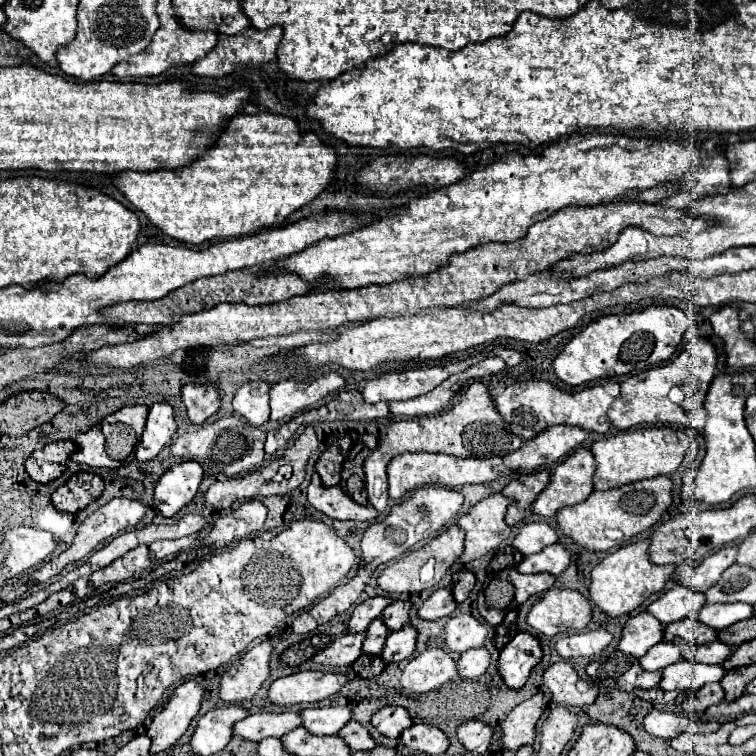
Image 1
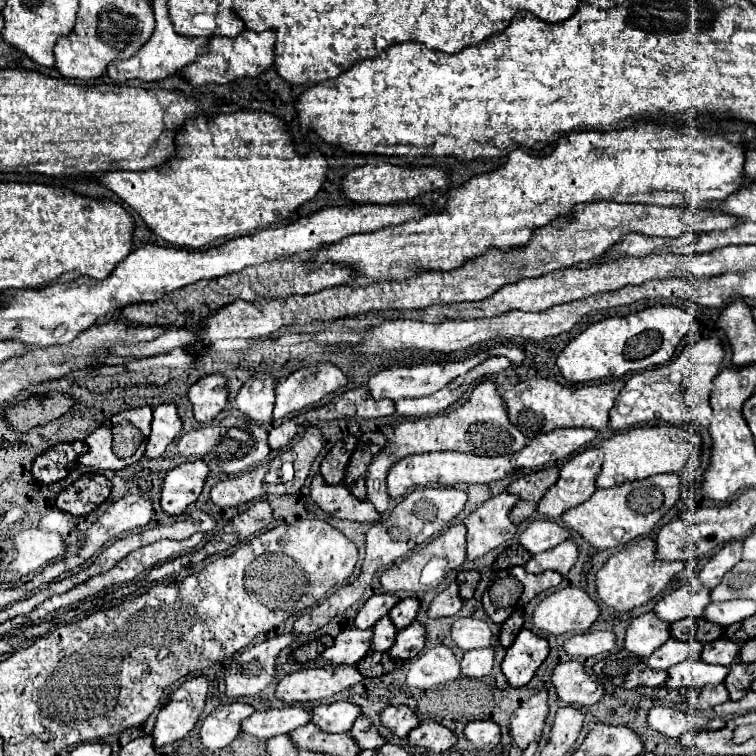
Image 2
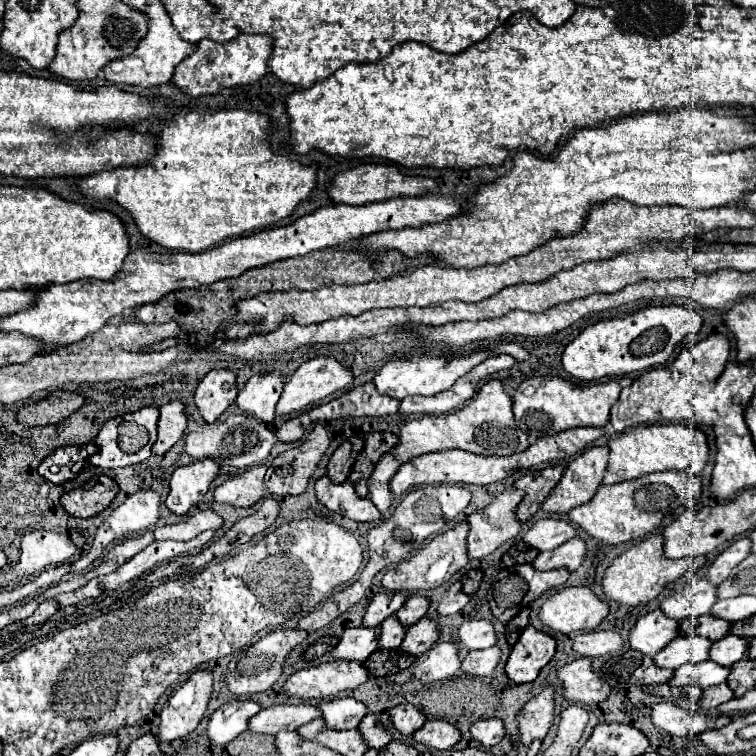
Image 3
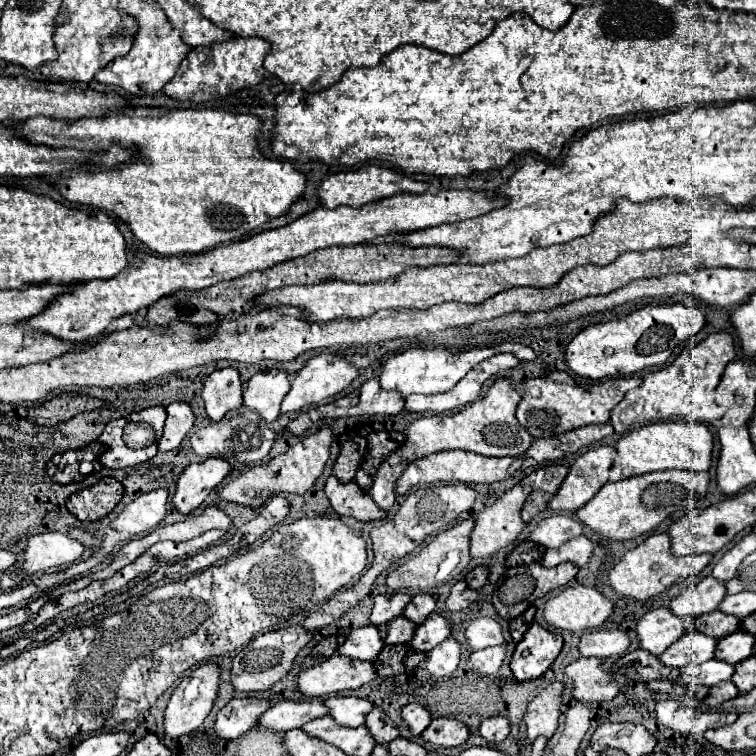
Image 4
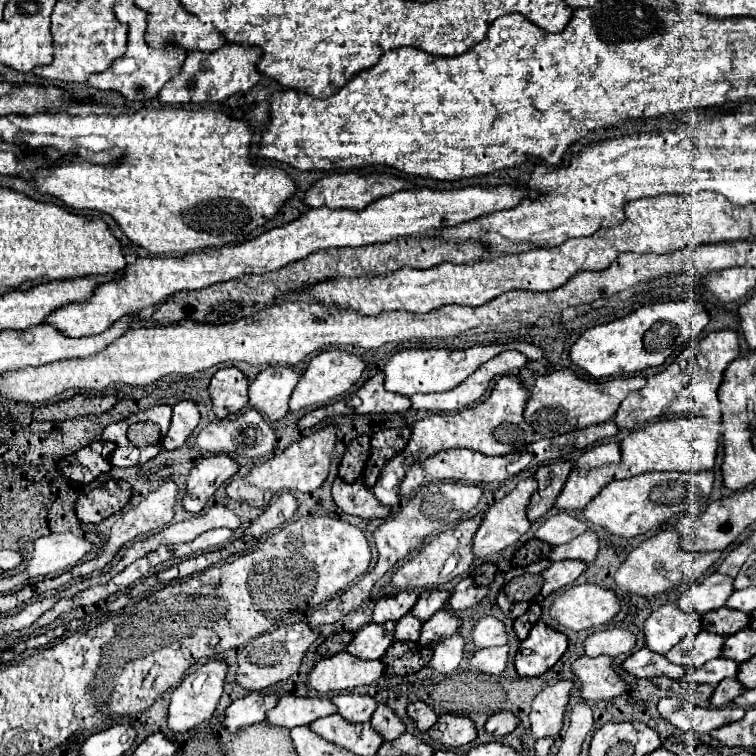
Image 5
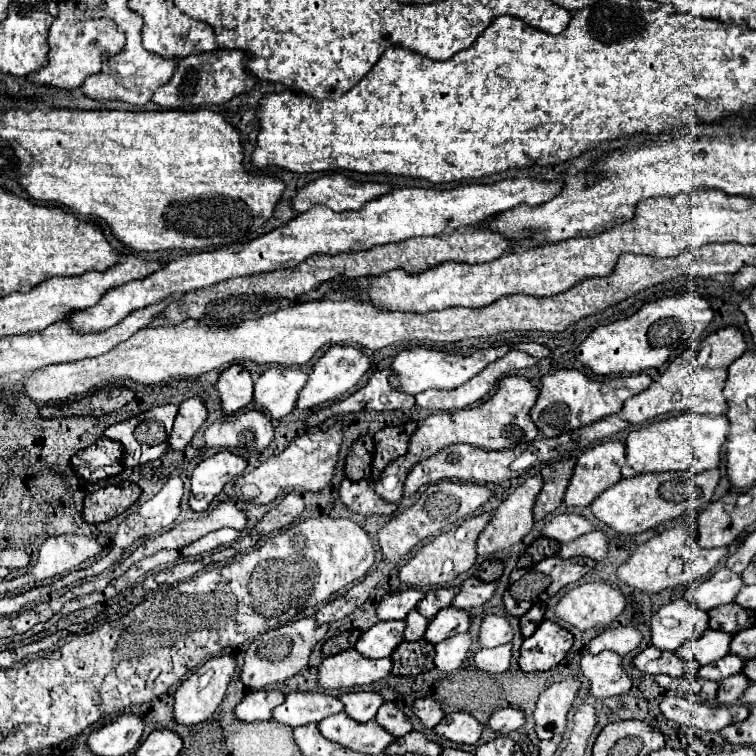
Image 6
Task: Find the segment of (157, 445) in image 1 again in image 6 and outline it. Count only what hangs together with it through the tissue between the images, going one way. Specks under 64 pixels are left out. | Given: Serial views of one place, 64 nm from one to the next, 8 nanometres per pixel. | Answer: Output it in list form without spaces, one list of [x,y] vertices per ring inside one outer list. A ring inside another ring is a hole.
[[[196,396],[196,398],[188,398],[180,404],[180,412],[176,416],[174,428],[170,432],[168,444],[174,450],[182,450],[184,446],[188,446],[194,438],[194,434],[200,430],[200,426],[206,422],[208,418],[208,410],[206,404]]]

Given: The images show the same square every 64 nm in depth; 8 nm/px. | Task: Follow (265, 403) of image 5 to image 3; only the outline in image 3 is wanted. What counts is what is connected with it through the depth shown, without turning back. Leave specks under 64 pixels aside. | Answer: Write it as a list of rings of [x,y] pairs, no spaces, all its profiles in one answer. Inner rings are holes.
[[[274,370],[268,374],[254,374],[244,390],[238,394],[238,408],[264,422],[272,422],[276,416],[276,402],[284,388],[284,376]]]

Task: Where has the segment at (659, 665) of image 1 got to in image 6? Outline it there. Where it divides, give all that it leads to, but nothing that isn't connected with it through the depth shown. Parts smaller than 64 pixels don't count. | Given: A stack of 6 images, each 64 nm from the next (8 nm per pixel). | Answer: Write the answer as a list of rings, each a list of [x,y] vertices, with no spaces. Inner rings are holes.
[[[706,630],[702,638],[686,642],[682,648],[676,650],[676,654],[686,660],[698,660],[700,666],[706,666],[720,660],[724,654],[730,654],[730,640],[732,634],[728,632]]]

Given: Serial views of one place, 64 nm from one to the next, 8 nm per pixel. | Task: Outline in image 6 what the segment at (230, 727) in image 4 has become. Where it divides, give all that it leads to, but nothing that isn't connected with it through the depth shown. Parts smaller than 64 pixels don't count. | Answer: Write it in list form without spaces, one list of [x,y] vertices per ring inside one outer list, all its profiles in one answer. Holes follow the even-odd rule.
[[[252,690],[244,696],[244,700],[236,706],[236,718],[242,722],[258,722],[270,720],[272,710],[284,702],[284,694],[280,690]]]

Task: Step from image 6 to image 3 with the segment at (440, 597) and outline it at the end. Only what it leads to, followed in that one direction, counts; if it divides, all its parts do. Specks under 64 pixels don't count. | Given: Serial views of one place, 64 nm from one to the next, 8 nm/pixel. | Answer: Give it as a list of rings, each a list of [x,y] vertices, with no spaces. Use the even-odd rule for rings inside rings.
[[[410,596],[406,600],[406,604],[396,612],[396,616],[398,616],[398,620],[404,626],[412,626],[412,624],[416,624],[418,620],[424,618],[424,614],[428,612],[428,606],[430,606],[428,598],[424,598],[424,596]]]

